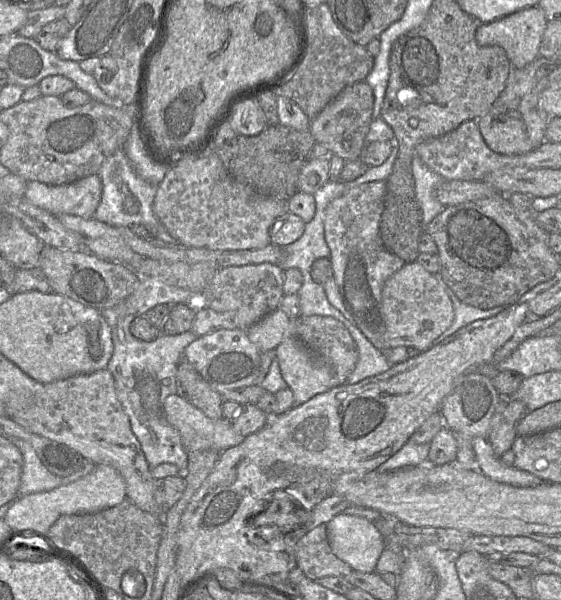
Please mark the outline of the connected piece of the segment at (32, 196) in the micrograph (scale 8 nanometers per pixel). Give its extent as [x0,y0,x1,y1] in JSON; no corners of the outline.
[23,173,101,218]

